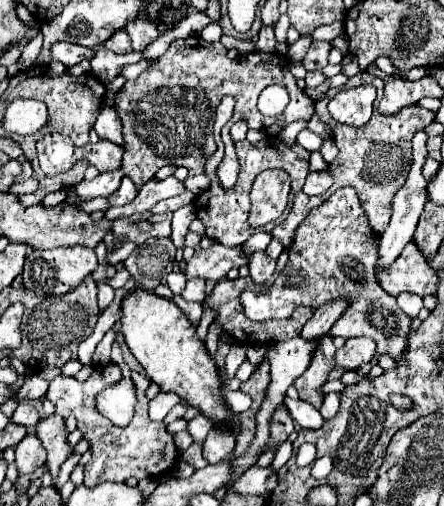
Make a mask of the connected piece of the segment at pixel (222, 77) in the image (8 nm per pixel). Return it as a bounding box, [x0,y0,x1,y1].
[116,36,314,190]

